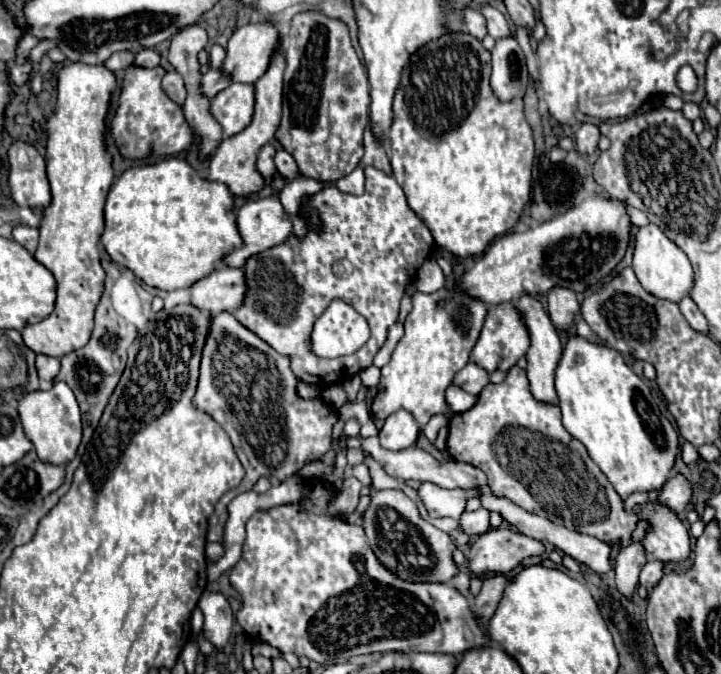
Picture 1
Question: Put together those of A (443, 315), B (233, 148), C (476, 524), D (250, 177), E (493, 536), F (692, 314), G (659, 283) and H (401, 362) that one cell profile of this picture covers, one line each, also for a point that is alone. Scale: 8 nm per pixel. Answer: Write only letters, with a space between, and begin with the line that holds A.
A H
B D
C
E
F
G

